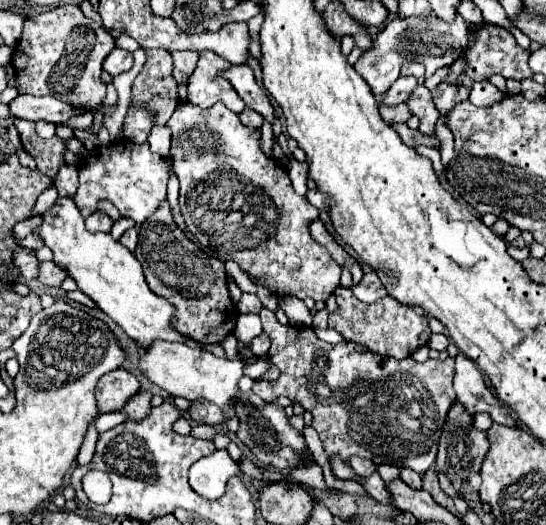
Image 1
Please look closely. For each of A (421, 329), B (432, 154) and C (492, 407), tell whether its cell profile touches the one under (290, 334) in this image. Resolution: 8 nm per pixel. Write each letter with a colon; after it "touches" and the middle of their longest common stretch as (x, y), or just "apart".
A: touches (377, 353)
B: apart
C: touches (453, 378)

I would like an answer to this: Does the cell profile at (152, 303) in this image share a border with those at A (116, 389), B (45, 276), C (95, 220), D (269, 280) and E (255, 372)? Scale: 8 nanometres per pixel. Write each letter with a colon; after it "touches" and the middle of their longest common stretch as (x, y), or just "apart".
A: apart
B: touches (60, 268)
C: touches (92, 231)
D: apart
E: apart

